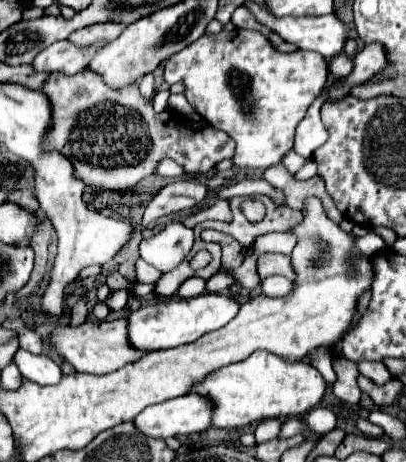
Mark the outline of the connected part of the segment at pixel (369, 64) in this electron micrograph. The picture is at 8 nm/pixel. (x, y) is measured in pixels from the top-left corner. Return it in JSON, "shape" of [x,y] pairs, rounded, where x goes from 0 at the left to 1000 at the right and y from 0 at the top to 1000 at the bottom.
{"shape":[[[936,93],[897,100],[872,126],[872,156],[857,165],[857,186],[877,186],[897,173],[911,173],[961,139],[951,108]]]}

